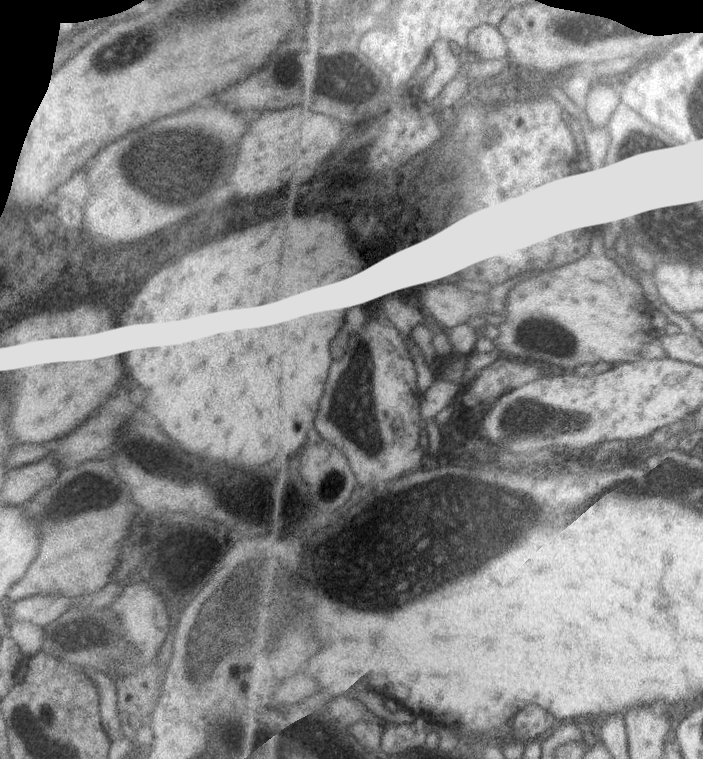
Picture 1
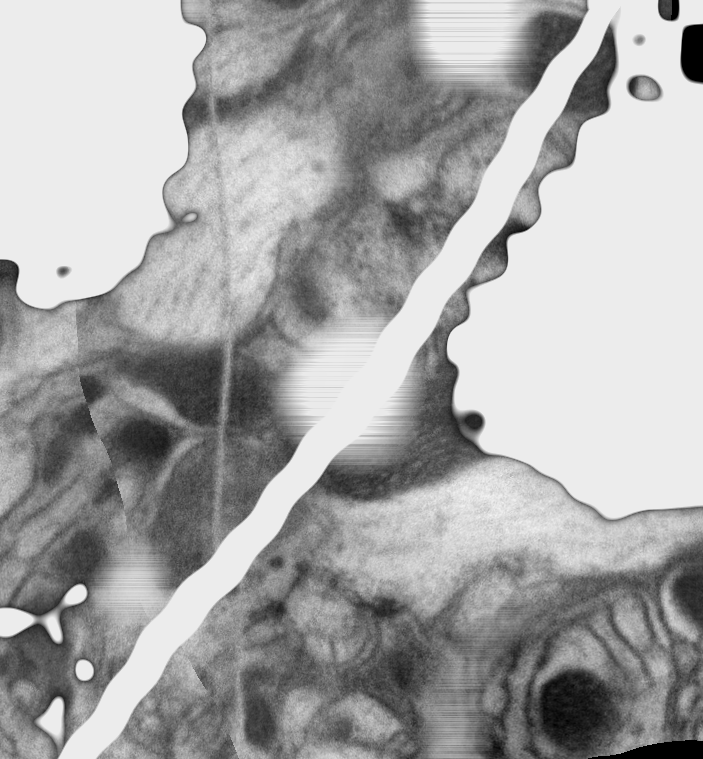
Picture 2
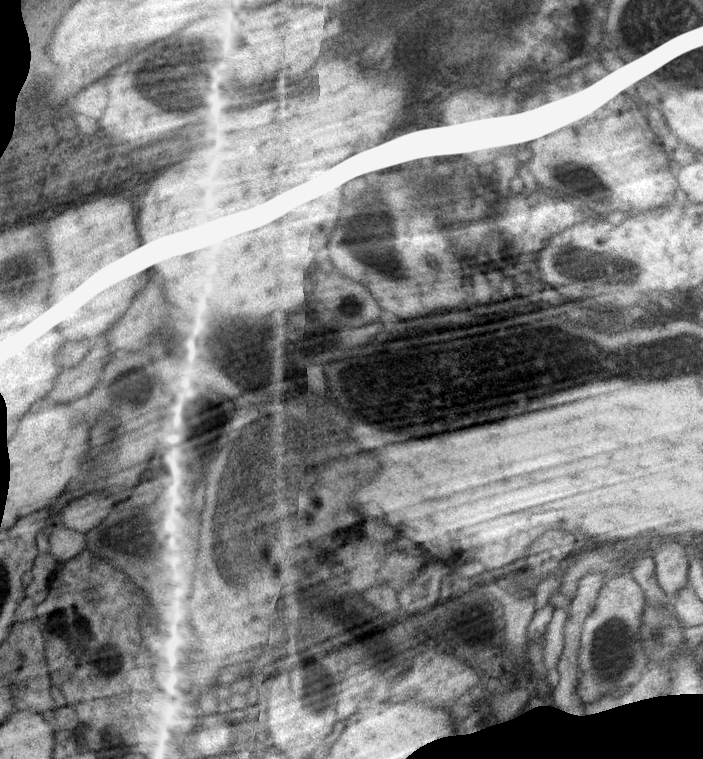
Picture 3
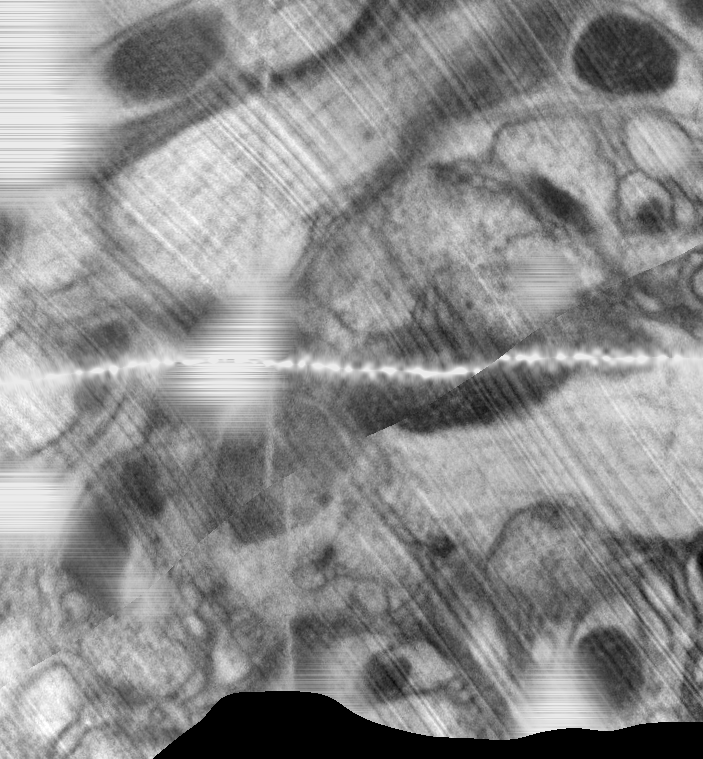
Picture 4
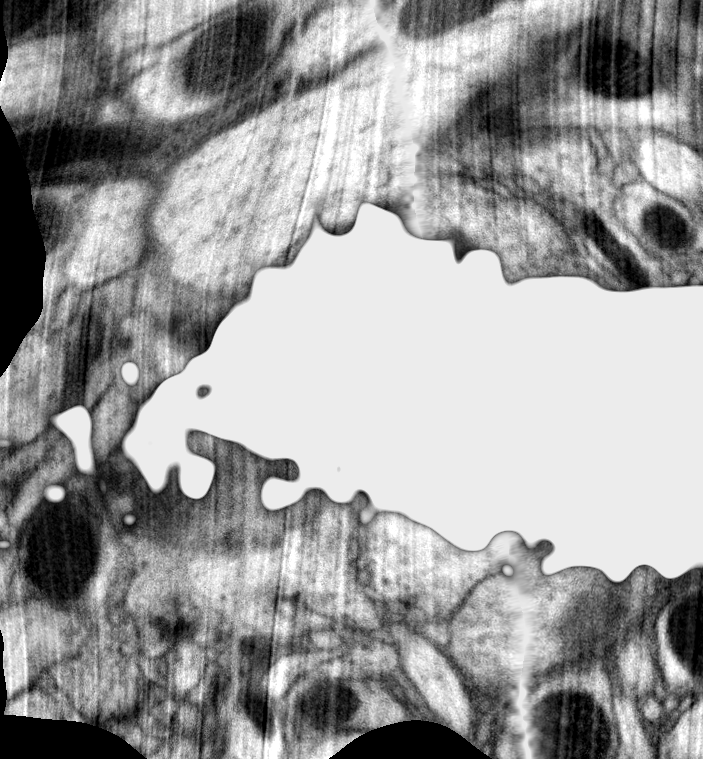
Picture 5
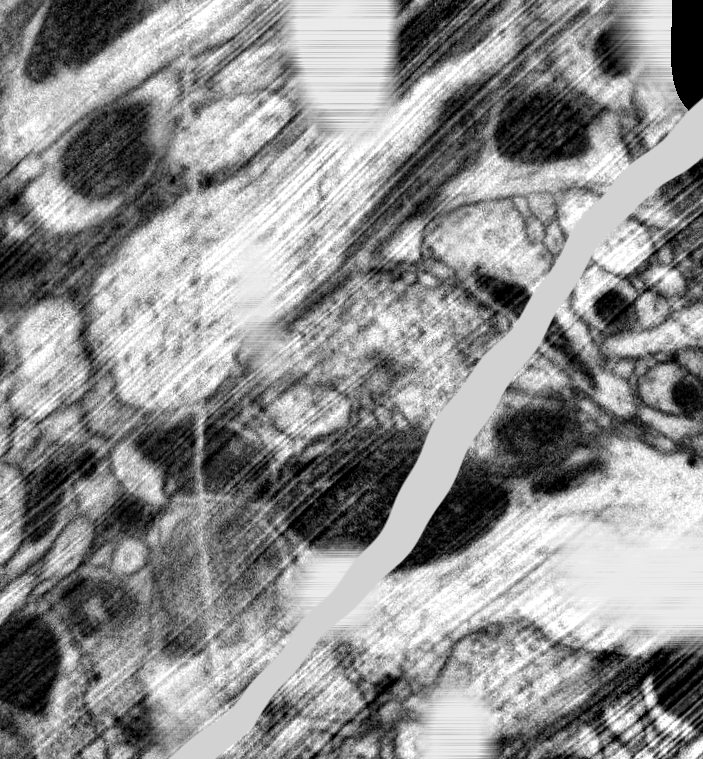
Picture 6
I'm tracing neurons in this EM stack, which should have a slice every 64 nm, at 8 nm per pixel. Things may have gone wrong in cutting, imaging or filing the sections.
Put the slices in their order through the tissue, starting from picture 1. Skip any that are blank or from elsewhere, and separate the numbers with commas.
1, 3, 2, 4, 6, 5

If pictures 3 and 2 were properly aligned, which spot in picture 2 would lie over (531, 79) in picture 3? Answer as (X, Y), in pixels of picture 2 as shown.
(436, 132)

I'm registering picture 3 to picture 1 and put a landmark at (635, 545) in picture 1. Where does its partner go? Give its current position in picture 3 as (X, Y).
(670, 412)

